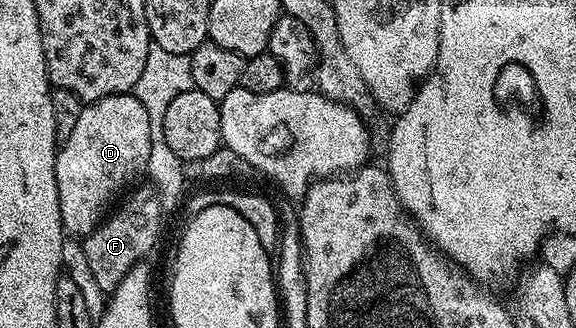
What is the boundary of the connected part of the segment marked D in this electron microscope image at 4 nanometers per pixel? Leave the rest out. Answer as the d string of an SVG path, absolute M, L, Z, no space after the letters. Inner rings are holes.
M135 94L103 96L101 100L93 100L81 107L74 131L71 132L70 138L62 141L56 153L58 206L64 231L69 237L83 238L90 235L100 225L100 221L109 215L113 205L129 191L128 184L135 185L135 180L147 173L151 145L150 118Z

